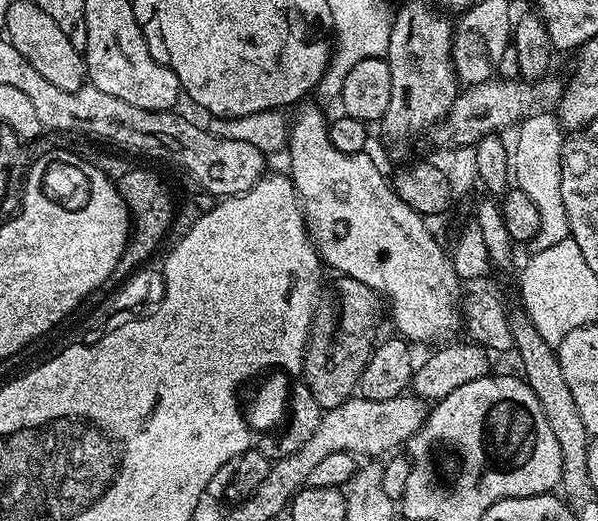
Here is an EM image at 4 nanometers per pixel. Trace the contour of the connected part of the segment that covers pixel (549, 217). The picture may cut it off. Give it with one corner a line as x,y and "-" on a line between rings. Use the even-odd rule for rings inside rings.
545,110
541,114
523,119
517,132
516,146
513,146
511,155
512,178
517,189
528,194
540,214
540,226
530,248
532,252
543,251
560,244
570,235
560,187
562,147
565,145
564,128
555,113

